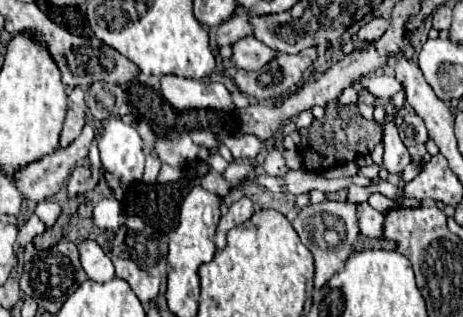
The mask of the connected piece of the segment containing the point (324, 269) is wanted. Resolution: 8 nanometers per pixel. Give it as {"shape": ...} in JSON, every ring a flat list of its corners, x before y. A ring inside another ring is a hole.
{"shape":[[324,201,320,205,310,205,310,207,304,207,300,209,298,217,292,221,296,233,300,235,302,243,312,251,314,255,314,263,316,263,316,275,314,275,314,289,320,291,326,281,342,271,348,255,352,253,352,247,354,247,354,241,356,241,356,233,358,233,358,215,356,215,356,207,354,203,346,201,346,203,338,203,338,201],[342,219,344,221,344,227,346,227,346,237,344,239,334,239,336,235,336,229,334,229,334,221]]}

